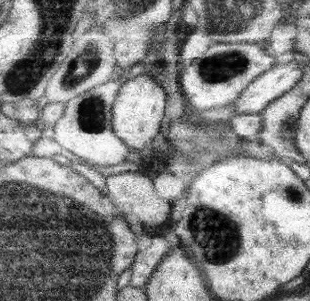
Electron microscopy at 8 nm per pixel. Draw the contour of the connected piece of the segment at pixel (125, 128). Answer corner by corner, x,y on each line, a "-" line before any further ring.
149,74
139,75
124,83
114,106
114,127
119,137
131,146
131,150
140,152
150,148
150,155
155,154
153,140
163,135
161,128
165,120
165,108
169,104
167,94
166,88

